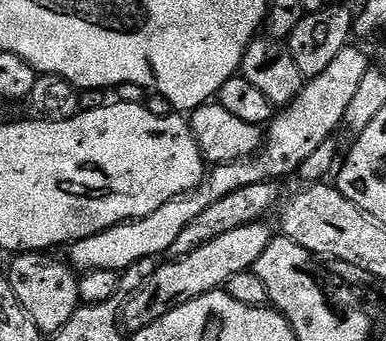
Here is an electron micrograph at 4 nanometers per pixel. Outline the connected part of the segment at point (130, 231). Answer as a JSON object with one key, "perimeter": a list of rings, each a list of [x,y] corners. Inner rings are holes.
{"perimeter":[[[346,47],[343,51],[339,51],[338,57],[327,66],[327,71],[323,71],[323,75],[308,78],[299,96],[289,105],[284,106],[269,122],[259,156],[247,161],[236,161],[230,165],[218,165],[210,168],[205,180],[197,188],[186,193],[184,197],[176,197],[163,203],[163,207],[159,207],[159,211],[151,211],[151,215],[141,217],[137,221],[124,221],[122,225],[116,225],[107,231],[99,231],[82,241],[73,242],[67,249],[69,264],[73,266],[74,270],[81,273],[89,273],[92,269],[102,269],[120,274],[121,270],[131,267],[135,263],[160,258],[160,253],[168,254],[171,243],[175,243],[175,239],[179,239],[183,227],[187,227],[187,223],[191,223],[191,219],[195,219],[200,213],[207,211],[207,207],[211,207],[211,203],[219,203],[219,199],[223,199],[223,195],[231,195],[231,191],[239,191],[243,187],[264,185],[270,179],[277,179],[273,177],[289,177],[292,173],[294,176],[303,167],[305,160],[313,152],[319,151],[319,147],[323,147],[323,143],[331,140],[334,136],[333,132],[337,127],[339,129],[342,126],[347,115],[347,107],[351,107],[351,99],[355,99],[355,90],[359,88],[363,75],[367,75],[370,67],[370,58],[366,57],[360,48]]]}

